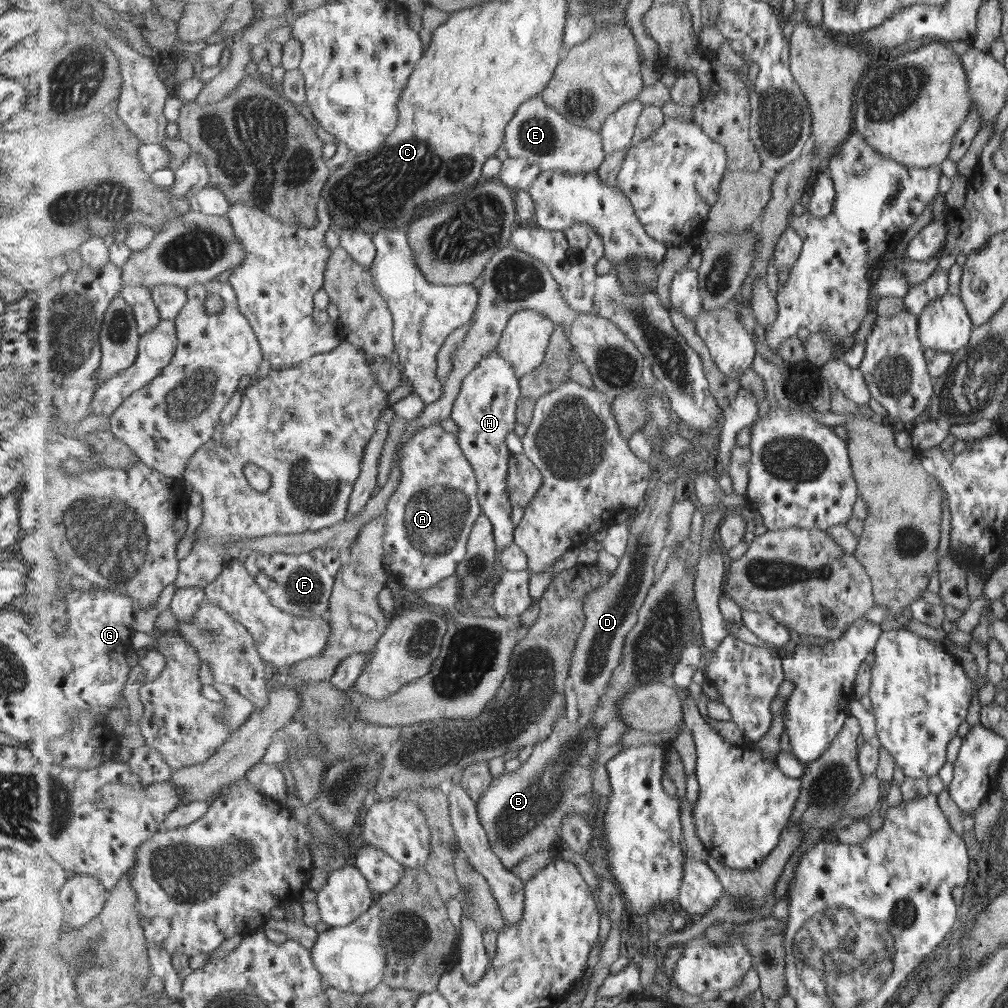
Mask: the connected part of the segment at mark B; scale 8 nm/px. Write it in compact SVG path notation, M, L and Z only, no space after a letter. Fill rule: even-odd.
M580 714L576 722L571 722L569 716L561 716L559 722L555 723L553 732L541 742L538 742L533 747L533 751L529 758L516 770L513 772L504 771L497 778L494 778L491 787L483 794L481 801L478 802L478 815L480 816L482 825L487 831L488 837L490 838L493 850L502 858L502 863L510 870L514 866L517 866L521 860L524 860L528 856L534 856L539 852L543 851L555 851L556 850L556 840L562 838L562 826L563 821L570 812L578 814L585 818L585 814L591 814L589 810L595 808L595 796L593 796L593 776L595 776L595 769L597 765L593 765L593 762L597 760L597 754L602 749L600 740L598 739L598 732L594 728L592 723L592 717L586 717Z

